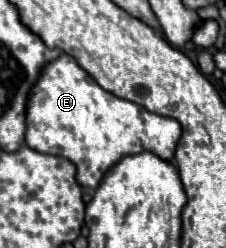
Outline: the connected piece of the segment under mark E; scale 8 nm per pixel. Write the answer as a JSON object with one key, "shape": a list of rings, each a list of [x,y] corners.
{"shape":[[[66,53],[42,67],[26,99],[26,145],[38,153],[70,159],[76,165],[78,183],[90,189],[96,189],[102,175],[126,155],[152,151],[170,161],[180,133],[178,121],[150,113],[132,101],[104,91]]]}

